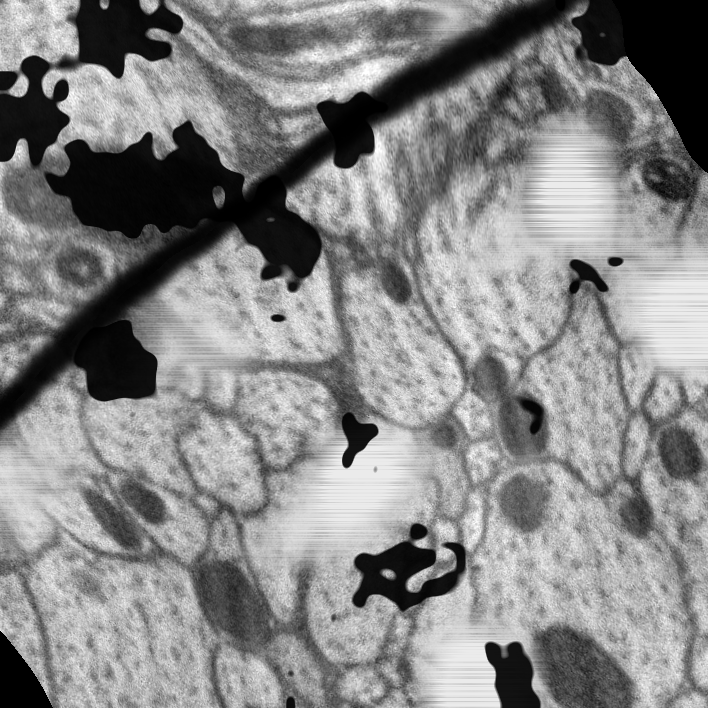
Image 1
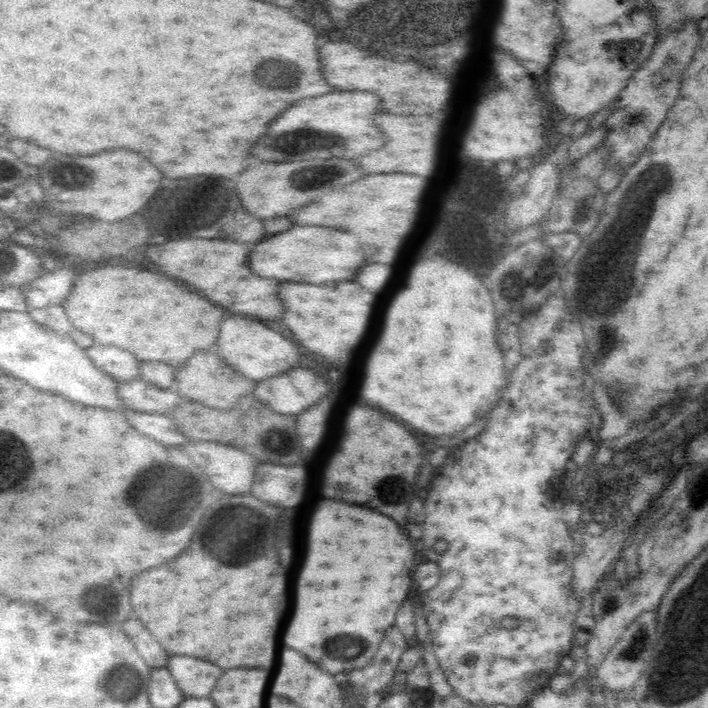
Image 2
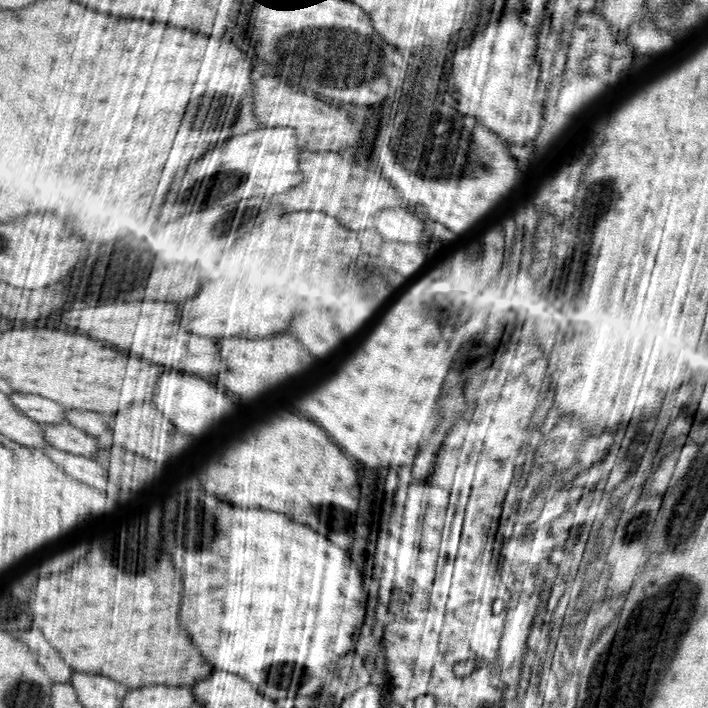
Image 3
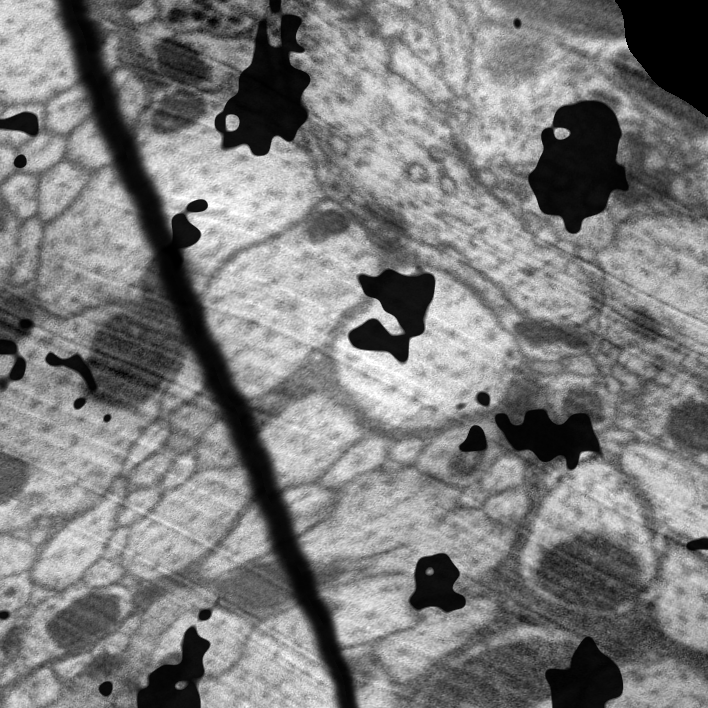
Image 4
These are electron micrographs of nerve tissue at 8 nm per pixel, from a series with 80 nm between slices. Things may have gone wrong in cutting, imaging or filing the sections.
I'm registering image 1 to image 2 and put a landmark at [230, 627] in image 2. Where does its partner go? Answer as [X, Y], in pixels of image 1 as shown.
[587, 372]

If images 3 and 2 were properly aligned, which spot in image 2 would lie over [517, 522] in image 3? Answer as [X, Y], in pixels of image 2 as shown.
[581, 473]

